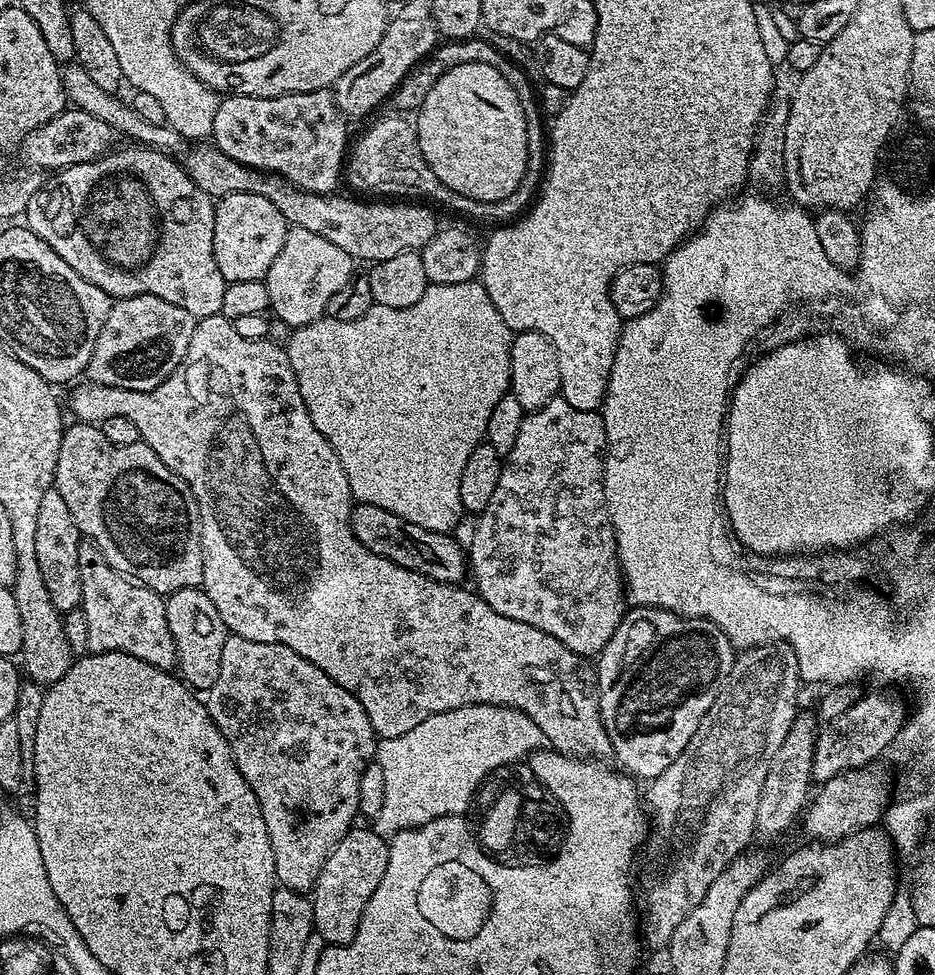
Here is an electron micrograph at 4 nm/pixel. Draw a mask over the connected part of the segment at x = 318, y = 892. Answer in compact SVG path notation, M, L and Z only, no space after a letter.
M353 827L346 838L342 838L342 842L334 846L310 893L315 935L321 936L328 946L352 941L366 910L366 902L370 902L374 890L378 890L378 882L382 882L382 874L386 874L389 841L371 827L360 827Z

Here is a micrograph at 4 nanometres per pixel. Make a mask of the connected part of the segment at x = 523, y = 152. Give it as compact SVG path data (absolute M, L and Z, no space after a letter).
M462 62L462 66L446 70L446 74L434 82L430 94L426 94L426 102L422 102L415 117L418 146L422 146L430 170L434 170L436 177L450 186L450 190L466 198L498 202L506 198L506 194L514 194L522 178L527 176L528 127L524 111L514 86L494 70L494 66L486 66L486 62Z

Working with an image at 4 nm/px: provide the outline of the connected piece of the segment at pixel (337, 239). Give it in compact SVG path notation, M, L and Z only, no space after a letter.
M211 142L190 148L183 153L182 163L198 190L213 198L243 192L262 194L262 198L270 198L270 202L278 206L291 227L310 230L310 234L322 234L326 242L334 242L334 246L346 250L346 254L350 254L356 262L375 262L394 258L394 254L419 252L438 230L436 216L424 202L385 202L380 198L372 198L367 204L364 198L351 200L341 194L323 196L296 188L283 176L265 174L256 168L242 166L242 162L234 162L230 154L222 154L222 150L218 150Z

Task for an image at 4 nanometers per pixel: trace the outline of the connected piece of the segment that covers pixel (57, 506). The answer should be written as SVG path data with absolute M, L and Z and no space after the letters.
M49 490L42 494L38 505L38 527L34 533L34 554L38 556L38 570L42 570L42 583L50 594L50 602L61 614L80 607L82 577L78 574L78 546L81 535L62 494Z

